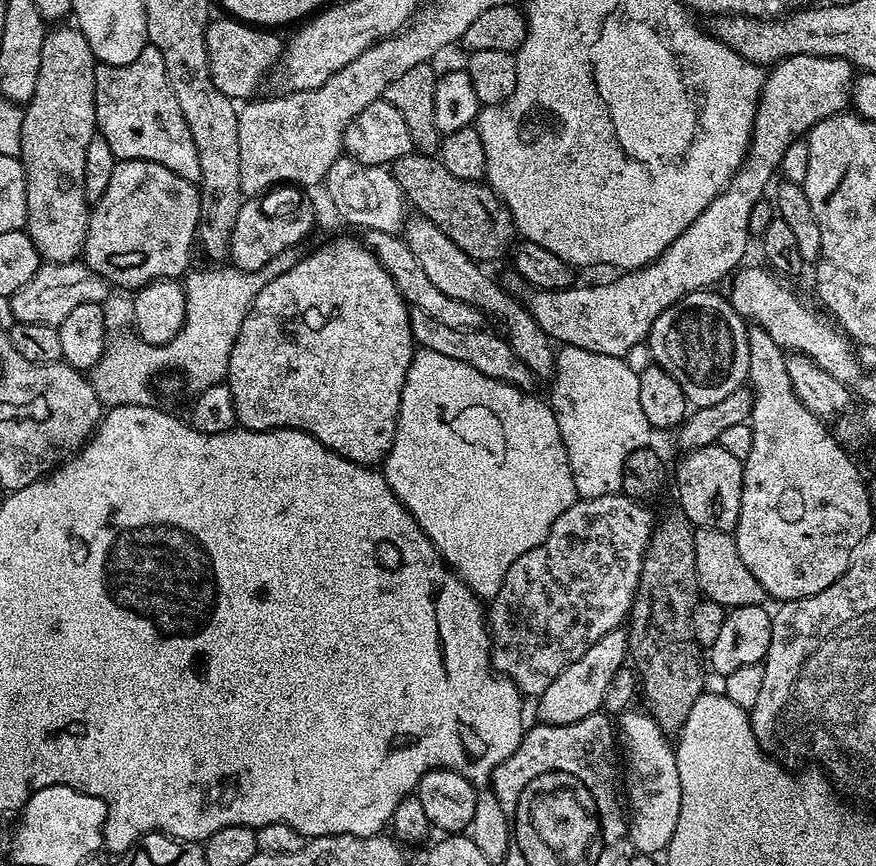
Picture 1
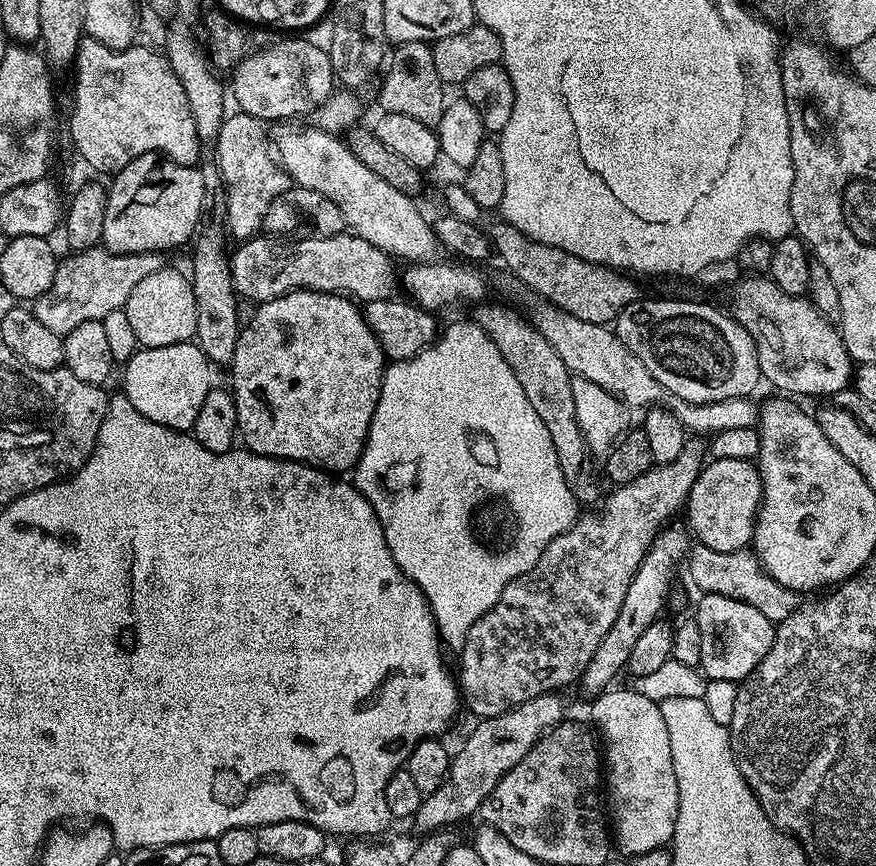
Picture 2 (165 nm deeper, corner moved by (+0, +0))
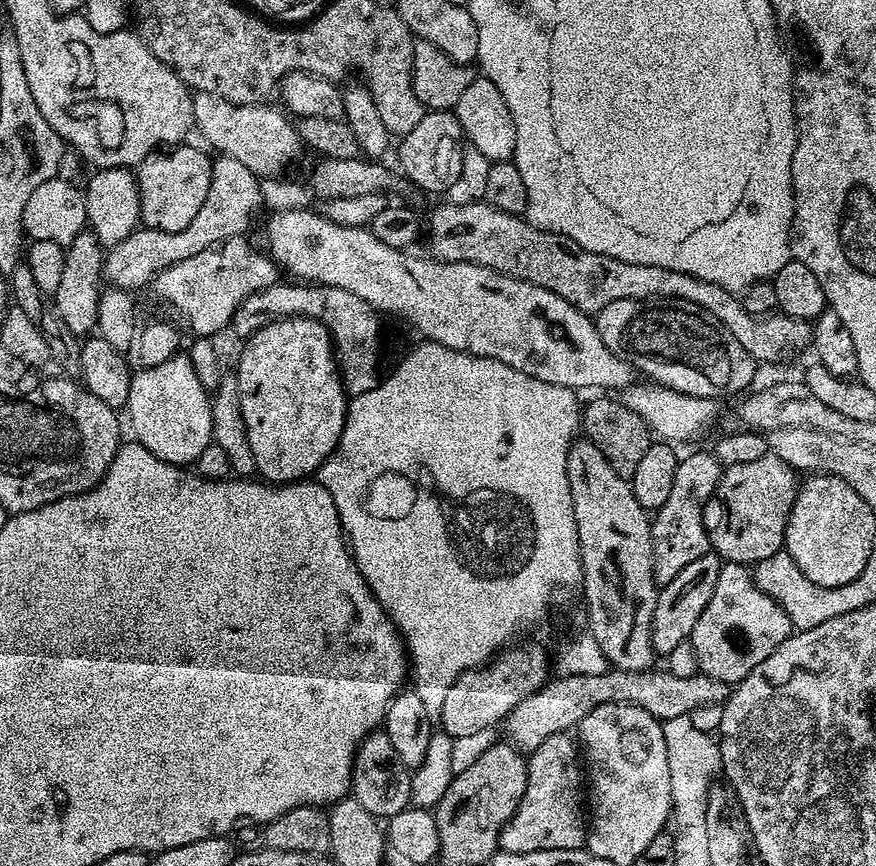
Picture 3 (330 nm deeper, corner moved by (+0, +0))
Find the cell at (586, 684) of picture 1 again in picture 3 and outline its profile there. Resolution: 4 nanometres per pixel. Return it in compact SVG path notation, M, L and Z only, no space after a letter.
M711 451L696 452L679 461L674 474L670 498L655 509L652 522L652 577L663 586L682 571L687 564L709 555L710 545L704 529L704 507L720 481L722 469Z

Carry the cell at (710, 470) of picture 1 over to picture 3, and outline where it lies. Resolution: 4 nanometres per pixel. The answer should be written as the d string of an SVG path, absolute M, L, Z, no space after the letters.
M771 454L743 466L723 469L716 493L704 507L704 529L711 551L721 561L745 566L754 566L762 562L762 558L778 554L784 547L786 522L797 491L796 469Z

